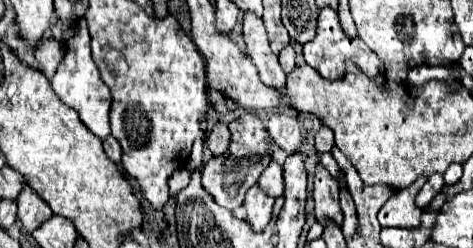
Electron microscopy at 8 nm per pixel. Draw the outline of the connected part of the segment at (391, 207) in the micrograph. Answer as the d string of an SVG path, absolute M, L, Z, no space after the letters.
M420 176L414 185L400 189L396 197L388 199L386 205L378 213L378 221L382 227L402 227L402 229L418 229L422 211L414 205L418 191L422 189L428 178Z

